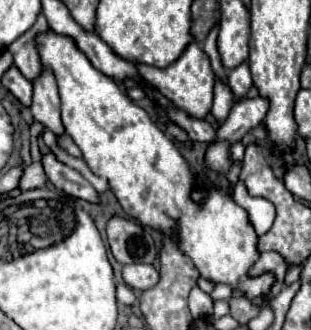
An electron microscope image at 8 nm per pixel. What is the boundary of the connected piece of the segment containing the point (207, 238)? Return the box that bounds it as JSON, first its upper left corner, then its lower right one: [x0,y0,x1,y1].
[37,29,273,305]

